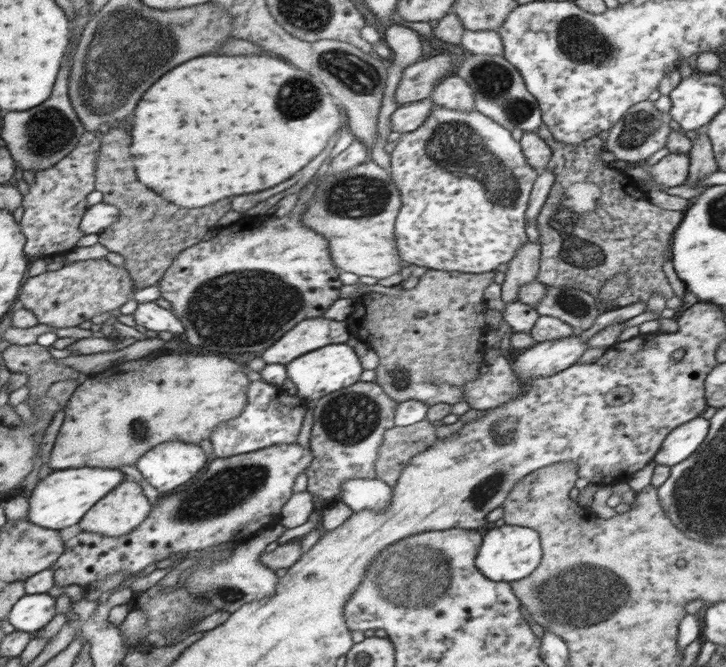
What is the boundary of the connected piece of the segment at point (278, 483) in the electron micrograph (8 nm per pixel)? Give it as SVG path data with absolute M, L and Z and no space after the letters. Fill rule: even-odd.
M281 443L228 458L213 457L203 475L159 500L147 521L133 533L103 536L81 531L65 541L65 552L51 568L55 573L55 586L79 585L87 588L92 582L103 581L117 572L135 575L149 564L175 553L183 555L229 542L245 528L247 532L257 532L279 516L279 510L292 494L295 477L301 475L309 463L310 449L297 443Z

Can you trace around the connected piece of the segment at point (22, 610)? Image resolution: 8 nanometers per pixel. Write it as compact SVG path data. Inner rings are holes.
M49 594L26 595L15 603L8 614L8 622L17 631L32 633L45 628L53 618L57 610L57 598Z

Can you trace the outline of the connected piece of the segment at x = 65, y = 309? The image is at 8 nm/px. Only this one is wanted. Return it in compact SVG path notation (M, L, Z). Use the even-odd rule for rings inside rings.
M105 258L81 262L65 261L61 269L29 277L23 284L19 300L23 307L38 316L41 325L71 328L103 312L120 309L132 297L133 286L134 279L125 264L124 267L114 266Z

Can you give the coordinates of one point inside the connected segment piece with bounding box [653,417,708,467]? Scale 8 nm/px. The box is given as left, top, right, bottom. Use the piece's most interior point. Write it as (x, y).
(679, 444)

